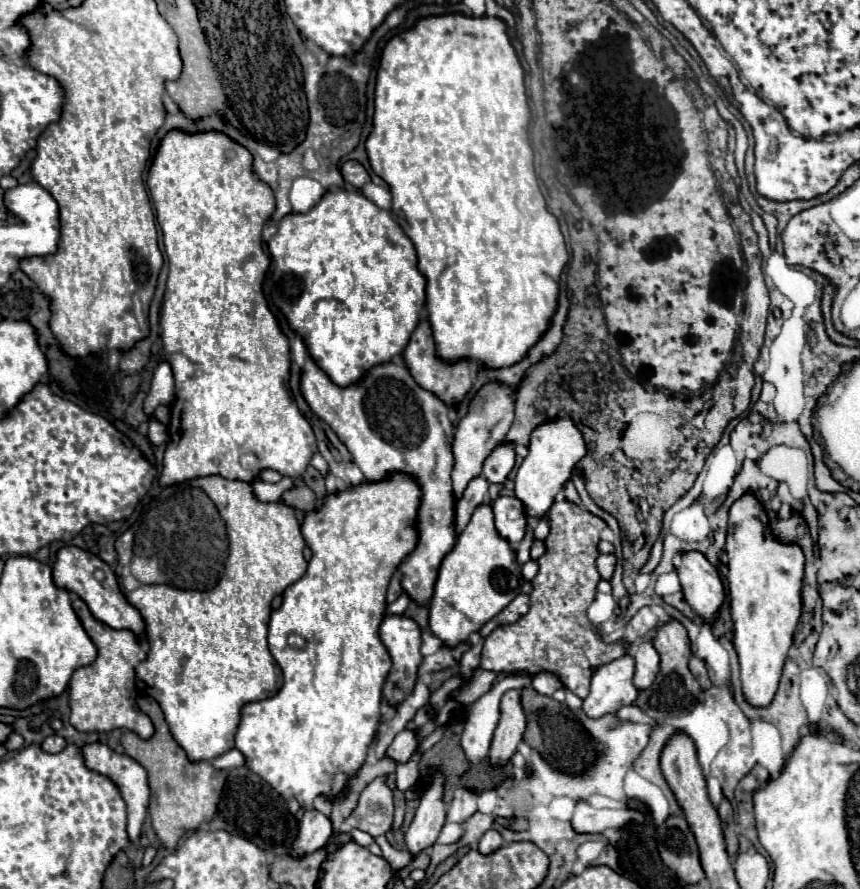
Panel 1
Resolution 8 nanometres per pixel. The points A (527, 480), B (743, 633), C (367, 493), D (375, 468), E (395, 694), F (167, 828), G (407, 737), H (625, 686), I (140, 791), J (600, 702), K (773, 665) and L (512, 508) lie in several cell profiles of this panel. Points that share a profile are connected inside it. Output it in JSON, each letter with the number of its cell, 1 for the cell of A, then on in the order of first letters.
{"A":1,"B":2,"C":3,"D":4,"E":5,"F":6,"G":7,"H":8,"I":9,"J":8,"K":2,"L":10}

